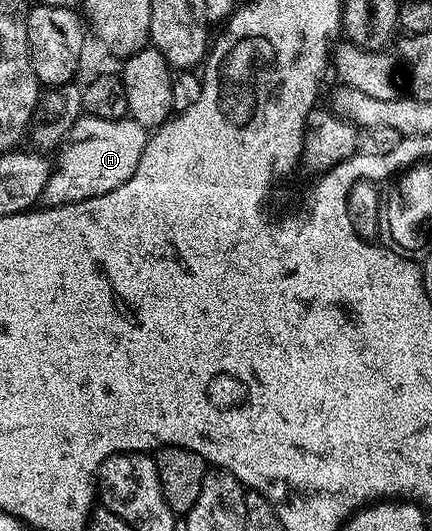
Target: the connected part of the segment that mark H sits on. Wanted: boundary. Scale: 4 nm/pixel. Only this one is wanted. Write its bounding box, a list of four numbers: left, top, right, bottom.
[43,116,149,206]

